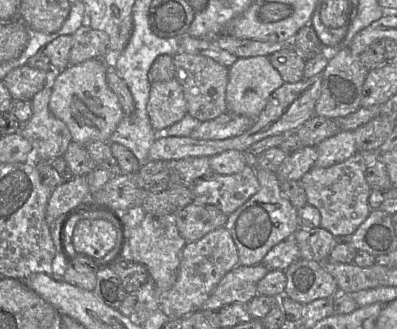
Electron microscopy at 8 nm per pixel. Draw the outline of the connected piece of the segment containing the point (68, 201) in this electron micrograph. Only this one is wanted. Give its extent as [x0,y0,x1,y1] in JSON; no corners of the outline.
[46,176,90,226]

